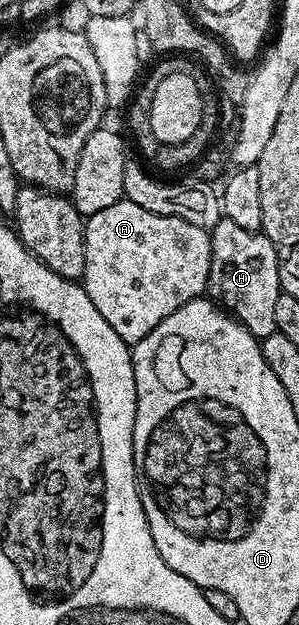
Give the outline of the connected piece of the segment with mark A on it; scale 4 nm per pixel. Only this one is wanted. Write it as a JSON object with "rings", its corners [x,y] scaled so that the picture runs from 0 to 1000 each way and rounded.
{"rings":[[[418,315],[388,328],[361,328],[361,334],[334,334],[334,341],[298,346],[284,360],[288,434],[271,451],[334,507],[388,526],[388,539],[421,550],[445,552],[495,539],[562,501],[589,501],[602,488],[666,477],[689,466],[702,429],[702,373],[692,365],[629,360],[629,354],[602,347],[495,341],[495,334],[468,334],[468,328]]]}

